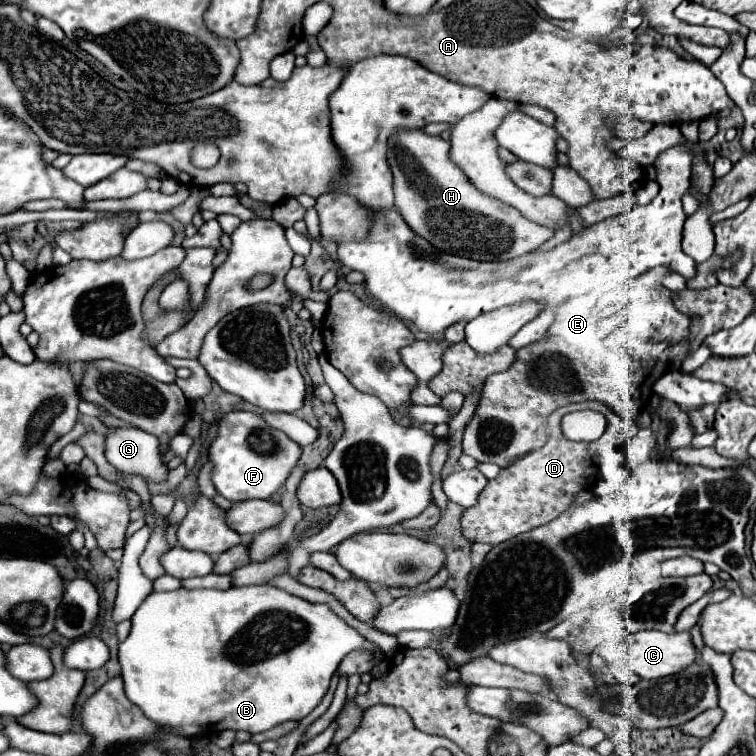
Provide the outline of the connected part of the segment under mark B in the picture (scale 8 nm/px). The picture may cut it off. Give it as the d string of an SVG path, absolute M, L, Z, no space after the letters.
M248 585L248 587L230 587L226 591L210 591L210 589L202 589L202 591L190 591L190 589L176 589L176 591L168 591L168 593L158 593L152 591L144 603L138 607L138 611L132 617L132 631L130 635L120 643L120 651L118 651L118 659L122 665L122 679L124 679L124 691L126 697L142 709L142 713L154 721L156 725L166 727L170 733L178 735L178 737L214 737L220 731L232 729L232 731L248 731L248 733L262 733L268 731L284 721L300 721L304 719L308 713L312 713L312 709L322 701L322 697L326 695L328 687L330 687L330 679L334 675L334 671L338 669L338 665L342 663L342 659L352 653L352 651L366 651L372 657L376 657L376 653L380 653L380 647L374 645L372 641L364 639L354 627L350 627L346 621L342 621L328 605L324 603L310 603L304 601L296 595L290 595L278 587L272 585Z

